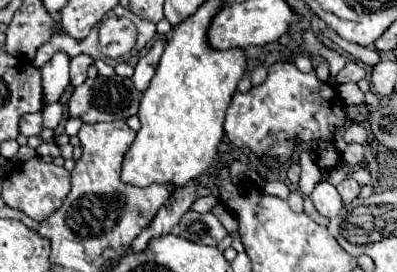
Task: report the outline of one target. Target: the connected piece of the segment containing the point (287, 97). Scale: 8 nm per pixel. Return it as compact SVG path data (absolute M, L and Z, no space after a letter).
M278 62L268 68L264 84L250 88L250 92L236 92L228 106L224 132L234 146L248 146L258 158L270 156L278 162L288 162L296 146L316 142L316 164L320 170L340 166L342 156L334 146L334 132L346 124L344 102L334 86L322 82L316 72L300 72L292 62Z

